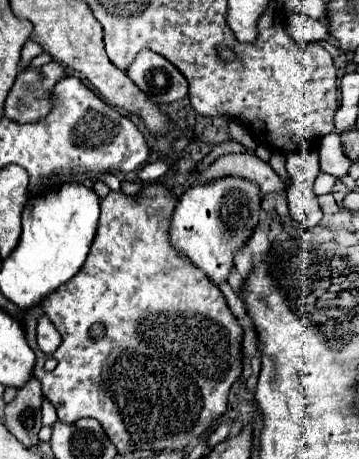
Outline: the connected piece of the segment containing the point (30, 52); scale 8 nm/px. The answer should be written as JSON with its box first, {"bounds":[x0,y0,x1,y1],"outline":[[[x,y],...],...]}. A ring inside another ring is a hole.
{"bounds":[22,41,42,67],"outline":[[[26,41],[24,49],[22,49],[22,61],[24,61],[22,65],[24,65],[24,67],[28,67],[28,63],[30,63],[34,57],[38,57],[40,53],[42,53],[42,49],[38,49],[34,41]]]}

